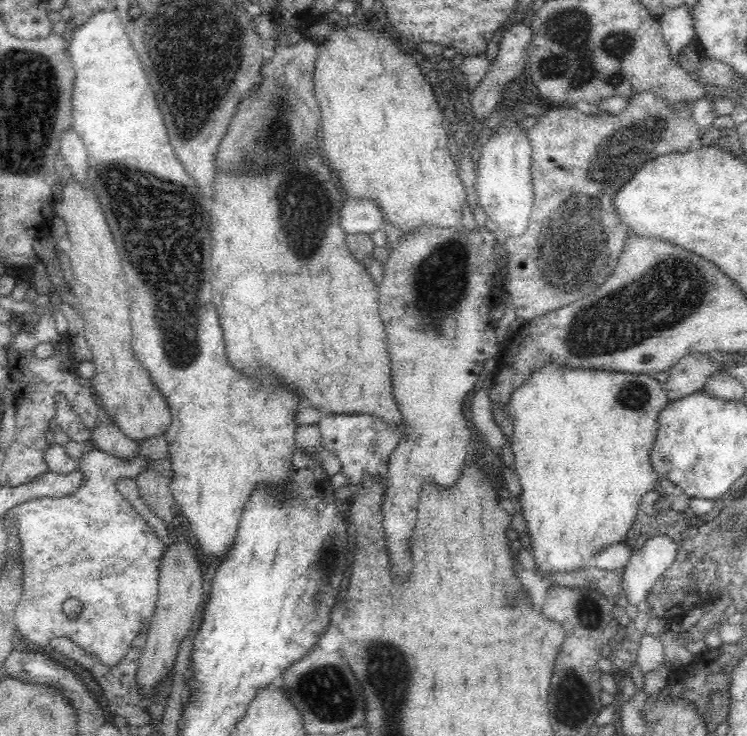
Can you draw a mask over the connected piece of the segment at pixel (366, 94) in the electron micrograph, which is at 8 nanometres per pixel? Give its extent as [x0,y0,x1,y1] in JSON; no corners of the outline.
[314,18,467,234]

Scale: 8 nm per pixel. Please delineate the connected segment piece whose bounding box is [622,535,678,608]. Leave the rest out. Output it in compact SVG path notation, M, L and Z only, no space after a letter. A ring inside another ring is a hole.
M653 536L633 552L632 560L623 570L622 590L629 604L638 608L652 592L658 577L677 559L677 548L670 537Z

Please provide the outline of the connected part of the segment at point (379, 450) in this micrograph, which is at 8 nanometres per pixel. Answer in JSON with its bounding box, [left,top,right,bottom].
[315,414,407,484]

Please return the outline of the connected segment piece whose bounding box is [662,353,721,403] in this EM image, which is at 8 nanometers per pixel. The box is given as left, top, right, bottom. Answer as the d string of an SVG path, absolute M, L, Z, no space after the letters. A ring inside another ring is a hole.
M709 353L689 354L668 370L668 382L662 386L670 403L702 391L711 375L721 368L710 361L708 355Z

